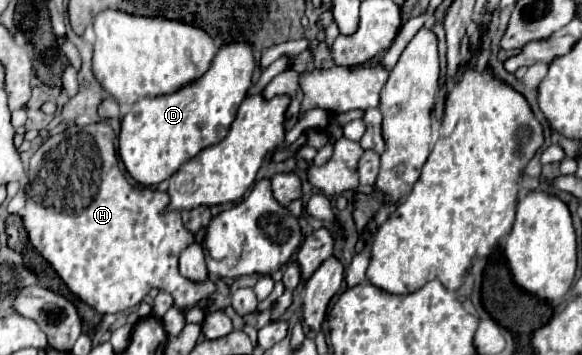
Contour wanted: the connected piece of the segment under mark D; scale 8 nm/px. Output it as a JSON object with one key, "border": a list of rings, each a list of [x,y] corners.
{"border":[[[231,41],[217,51],[211,67],[199,79],[183,85],[175,93],[139,99],[123,117],[119,133],[119,155],[129,175],[145,187],[155,187],[167,181],[199,151],[223,141],[241,101],[253,85],[251,75],[255,65],[251,43]]]}

